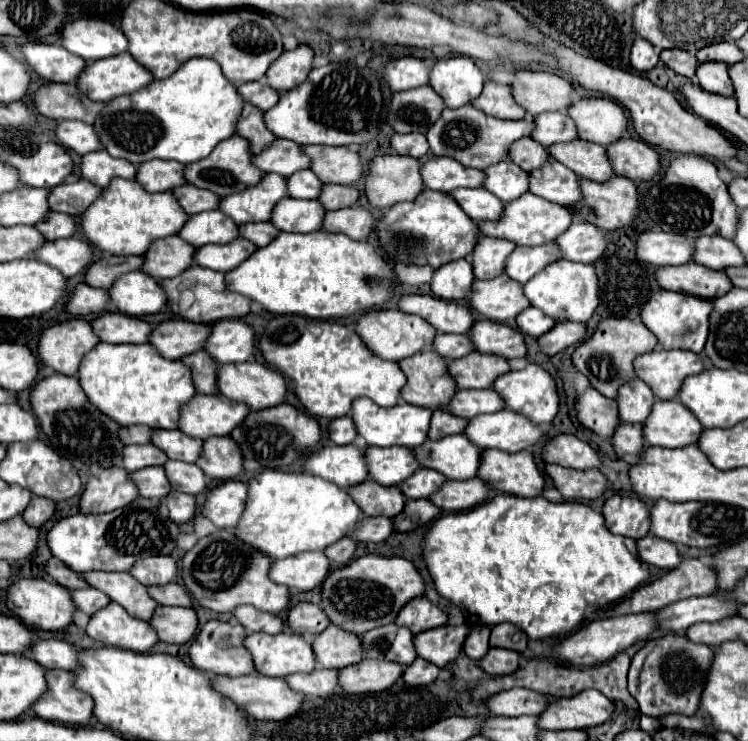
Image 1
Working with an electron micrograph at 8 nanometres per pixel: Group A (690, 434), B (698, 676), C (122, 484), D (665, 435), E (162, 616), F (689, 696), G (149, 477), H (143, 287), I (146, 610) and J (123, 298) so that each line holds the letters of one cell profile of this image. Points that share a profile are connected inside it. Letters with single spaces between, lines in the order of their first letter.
A D
B F
C
E
G
H J
I

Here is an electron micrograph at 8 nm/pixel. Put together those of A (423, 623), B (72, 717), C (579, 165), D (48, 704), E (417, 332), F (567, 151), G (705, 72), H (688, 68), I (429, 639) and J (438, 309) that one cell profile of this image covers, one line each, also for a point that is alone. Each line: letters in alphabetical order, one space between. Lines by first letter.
A
B D
C F
E
G
H
I
J

